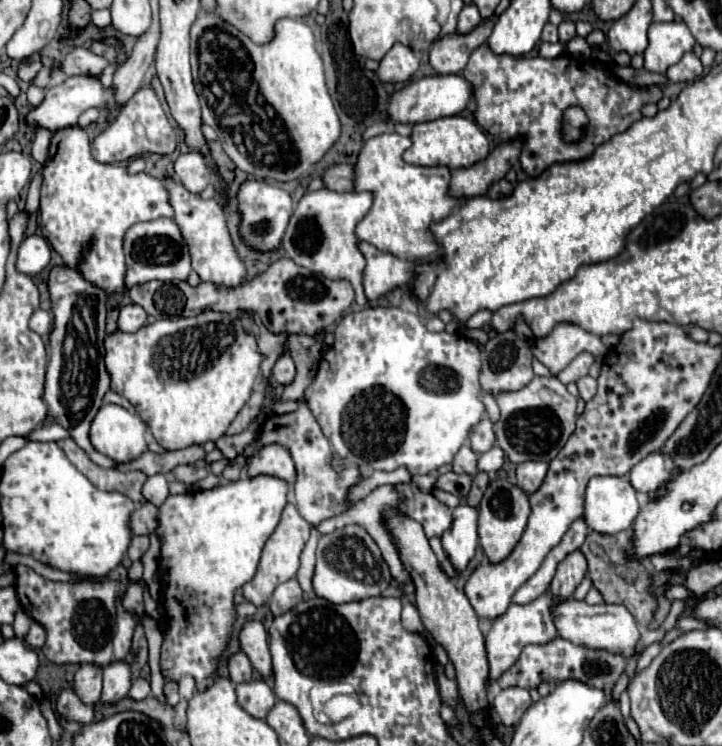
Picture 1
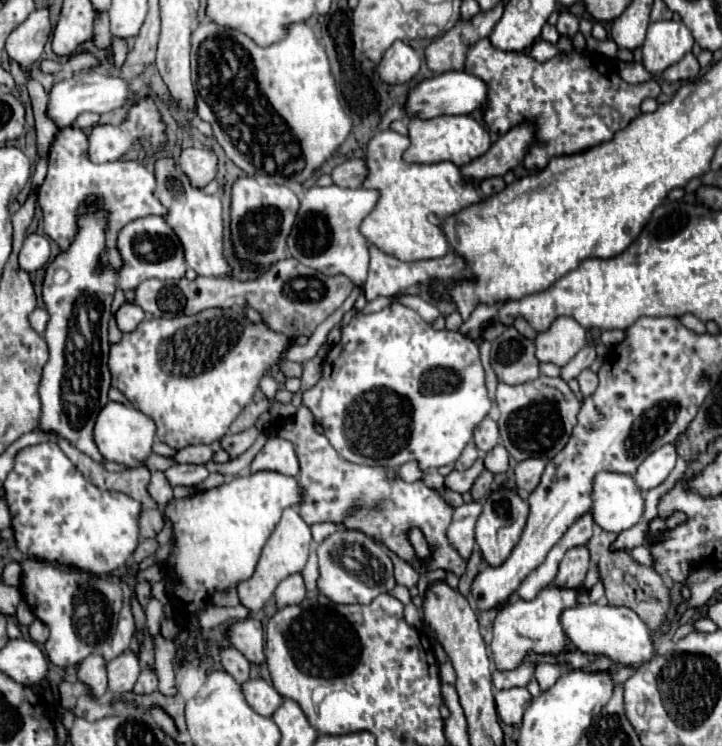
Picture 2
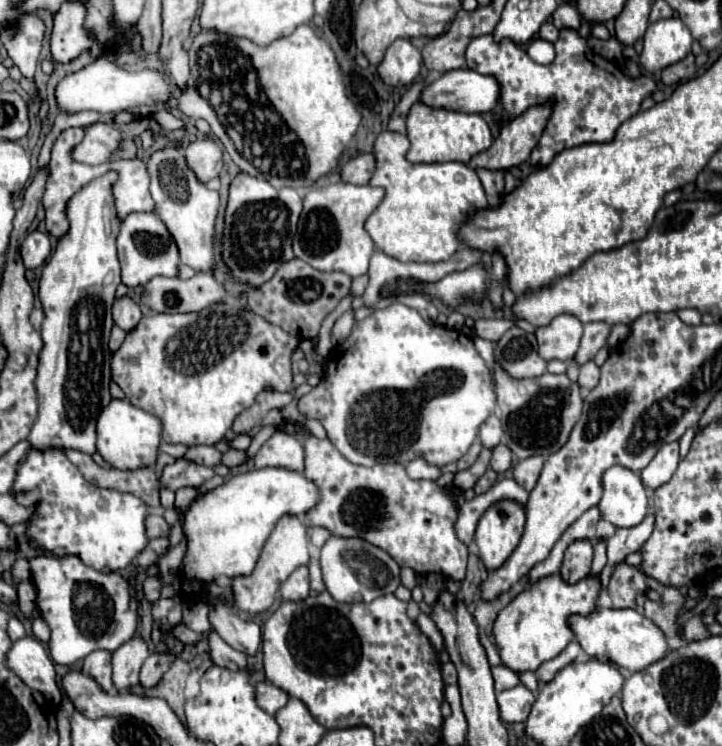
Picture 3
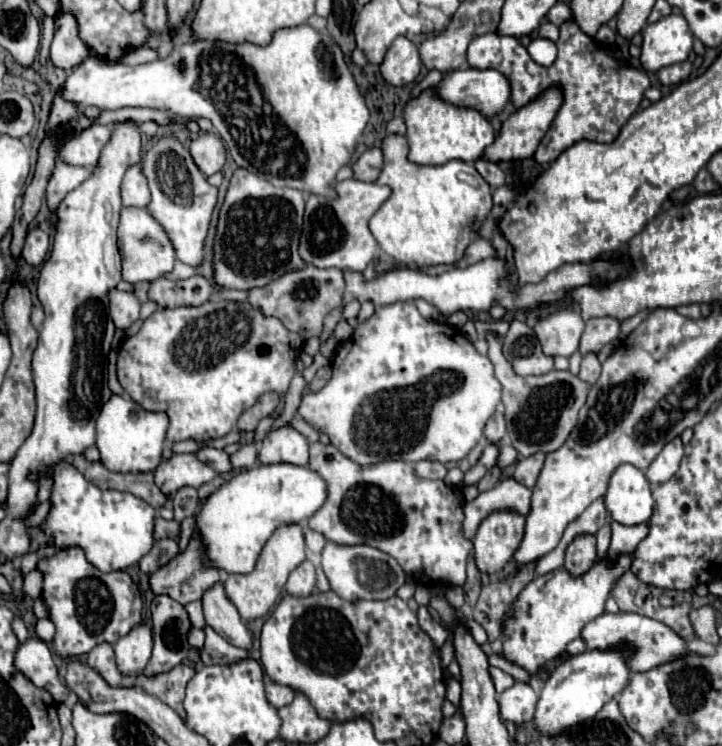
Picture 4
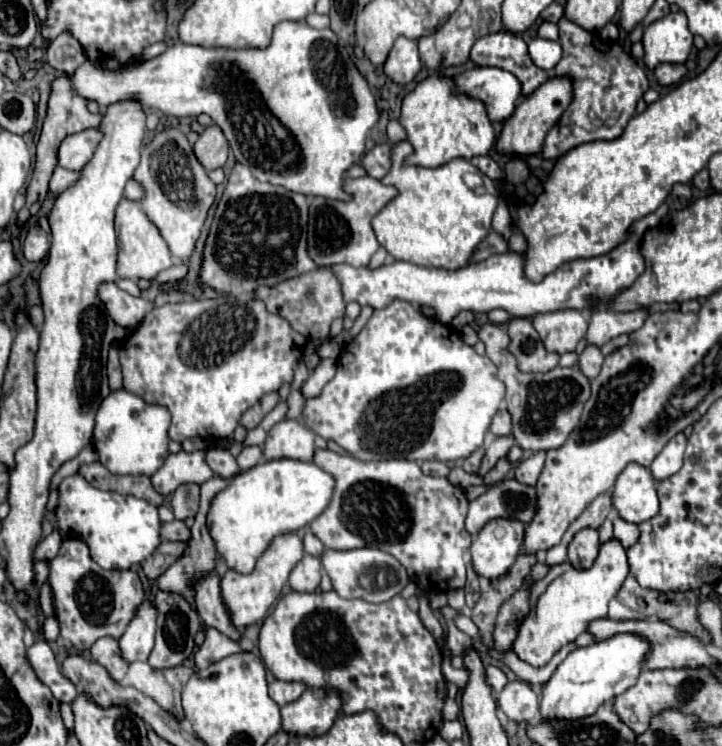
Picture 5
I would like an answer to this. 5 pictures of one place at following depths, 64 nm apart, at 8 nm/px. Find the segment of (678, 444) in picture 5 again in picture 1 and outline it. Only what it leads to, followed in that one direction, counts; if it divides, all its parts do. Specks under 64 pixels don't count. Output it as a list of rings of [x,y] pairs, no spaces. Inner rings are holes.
[[[652,452],[640,464],[636,464],[630,472],[630,482],[638,492],[656,490],[674,470],[674,462],[664,452]]]

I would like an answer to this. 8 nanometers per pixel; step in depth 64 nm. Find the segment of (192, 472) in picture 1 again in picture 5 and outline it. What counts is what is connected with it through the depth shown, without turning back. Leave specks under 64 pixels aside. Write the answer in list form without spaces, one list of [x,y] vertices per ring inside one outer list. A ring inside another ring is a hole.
[[[180,450],[178,454],[170,454],[166,458],[164,466],[152,476],[152,484],[162,496],[168,496],[180,484],[188,482],[204,484],[204,480],[212,476],[214,474],[210,466],[206,464],[206,450],[194,450],[194,452]]]

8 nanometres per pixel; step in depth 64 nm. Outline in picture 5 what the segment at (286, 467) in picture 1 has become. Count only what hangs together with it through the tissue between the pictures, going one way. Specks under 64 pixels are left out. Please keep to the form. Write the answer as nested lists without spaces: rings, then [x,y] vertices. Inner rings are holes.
[[[284,418],[282,422],[270,428],[266,444],[264,444],[264,458],[278,460],[278,458],[294,458],[294,460],[312,460],[316,446],[316,434],[302,424],[300,420]]]

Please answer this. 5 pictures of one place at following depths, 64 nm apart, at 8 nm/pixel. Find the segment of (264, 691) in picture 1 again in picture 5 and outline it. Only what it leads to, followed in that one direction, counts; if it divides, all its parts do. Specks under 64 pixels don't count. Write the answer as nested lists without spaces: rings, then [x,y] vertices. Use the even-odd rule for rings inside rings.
[[[274,680],[270,684],[270,698],[278,704],[278,706],[286,706],[294,700],[300,698],[300,694],[306,690],[308,686],[302,682],[282,682],[282,680]]]

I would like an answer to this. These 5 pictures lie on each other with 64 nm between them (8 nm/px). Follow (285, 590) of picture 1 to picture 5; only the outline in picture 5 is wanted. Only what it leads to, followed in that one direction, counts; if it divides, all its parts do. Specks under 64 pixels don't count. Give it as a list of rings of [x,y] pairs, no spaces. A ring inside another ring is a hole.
[[[304,554],[304,558],[290,572],[290,586],[296,592],[314,592],[320,584],[322,560],[312,554]]]

